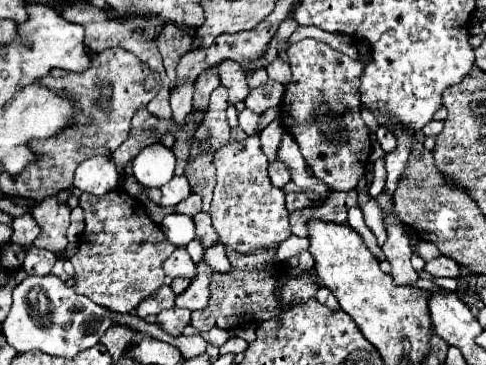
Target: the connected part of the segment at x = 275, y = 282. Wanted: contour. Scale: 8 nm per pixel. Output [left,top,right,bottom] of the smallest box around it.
[192,248,288,332]

